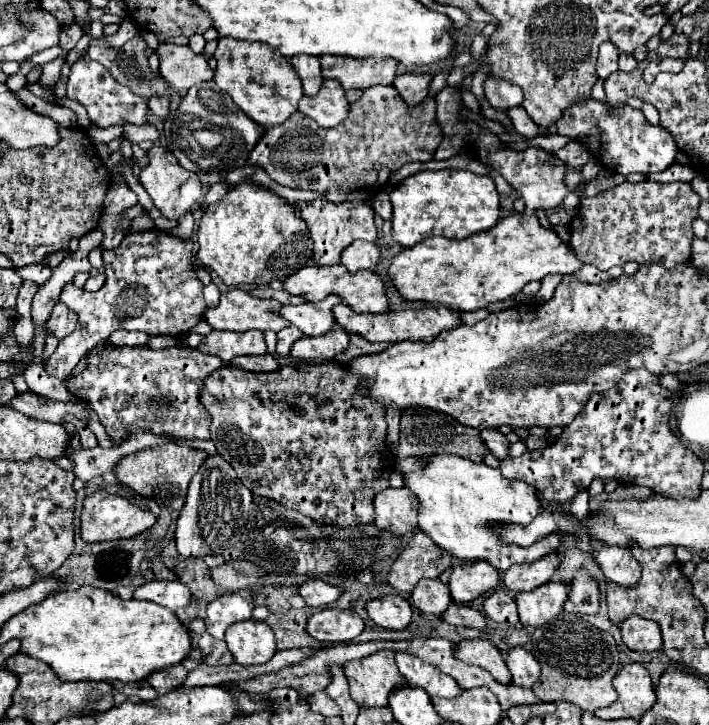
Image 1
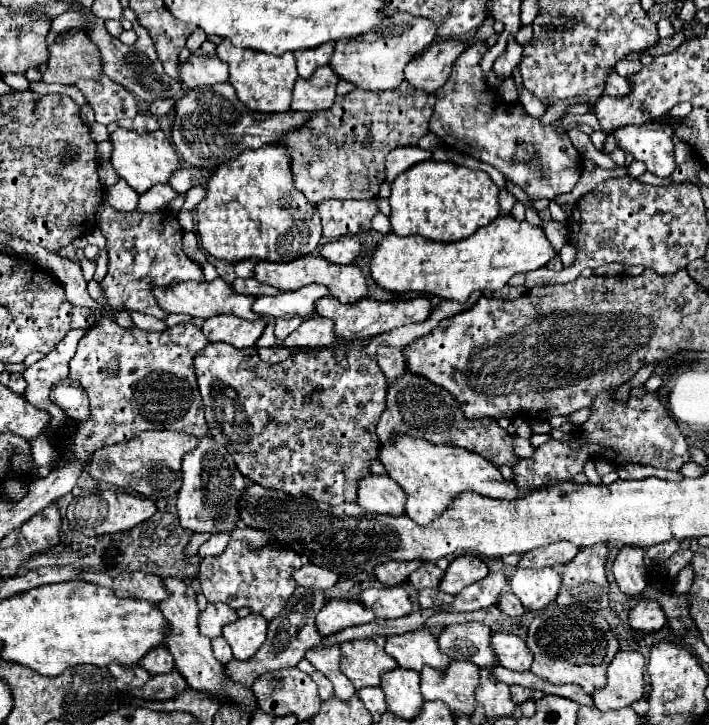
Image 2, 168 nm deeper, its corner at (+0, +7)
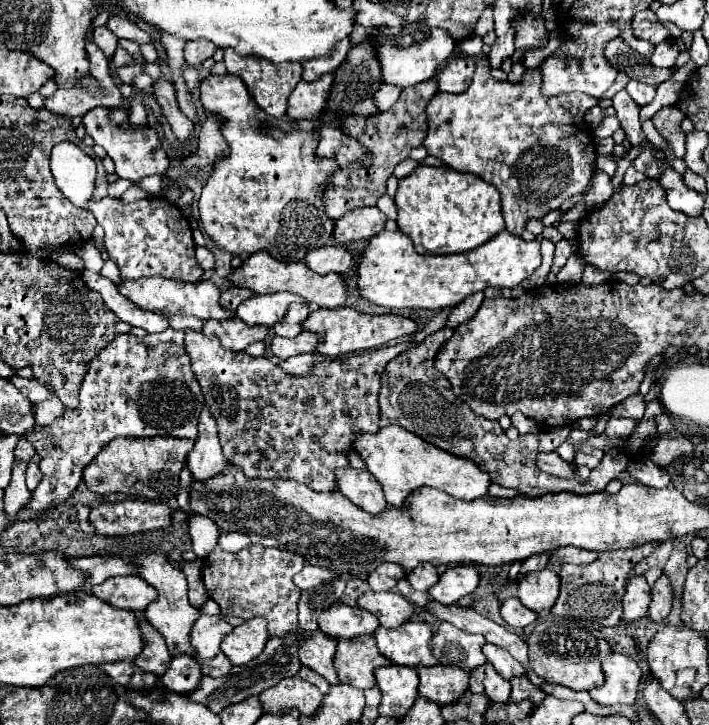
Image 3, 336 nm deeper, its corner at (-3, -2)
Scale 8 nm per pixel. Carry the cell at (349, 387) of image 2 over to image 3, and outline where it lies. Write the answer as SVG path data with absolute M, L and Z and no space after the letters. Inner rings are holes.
M190 329L184 337L186 353L192 359L192 371L196 373L206 405L210 407L210 413L218 423L218 437L224 457L230 463L242 467L246 477L294 479L314 491L332 491L338 487L334 471L348 465L346 453L352 449L354 433L376 433L376 429L380 429L380 375L390 359L414 345L416 343L400 341L398 345L382 347L360 355L322 359L316 361L312 375L292 377L268 357L250 357L246 353L232 353L230 349L224 349L220 341L216 341L216 337L204 337L204 333Z

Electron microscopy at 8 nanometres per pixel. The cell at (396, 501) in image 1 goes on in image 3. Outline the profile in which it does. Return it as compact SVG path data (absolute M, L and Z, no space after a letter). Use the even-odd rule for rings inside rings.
M336 469L336 479L338 479L338 491L344 493L354 505L362 507L368 513L382 513L386 509L386 499L382 493L380 483L372 477L372 473L362 471L362 469Z

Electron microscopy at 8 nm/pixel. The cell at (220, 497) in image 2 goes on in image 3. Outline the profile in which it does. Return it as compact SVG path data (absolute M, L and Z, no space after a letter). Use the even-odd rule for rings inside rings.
M202 407L200 421L198 421L198 437L194 441L192 451L188 453L188 467L194 475L194 479L202 481L206 477L214 477L226 467L226 457L222 455L220 443L218 443L218 431L216 421L210 415L208 407Z

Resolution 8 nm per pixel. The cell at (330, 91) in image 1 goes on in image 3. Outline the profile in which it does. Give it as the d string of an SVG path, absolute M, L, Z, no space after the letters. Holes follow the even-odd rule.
M324 75L318 81L300 81L292 95L288 97L288 111L286 115L292 119L316 119L324 113L328 93L332 87L334 75Z

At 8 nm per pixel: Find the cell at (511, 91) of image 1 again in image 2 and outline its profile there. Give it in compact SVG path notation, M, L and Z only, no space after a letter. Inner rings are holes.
M509 38L509 44L505 48L505 52L495 60L493 64L493 72L497 78L501 80L507 80L513 76L513 70L517 68L519 60L521 60L521 46L515 42L515 38Z

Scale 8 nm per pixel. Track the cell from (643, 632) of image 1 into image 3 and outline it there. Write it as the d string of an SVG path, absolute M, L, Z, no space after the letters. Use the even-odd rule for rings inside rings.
M660 575L660 579L654 583L652 587L652 603L650 603L650 611L648 611L648 617L656 623L664 623L668 613L670 613L670 607L672 607L672 601L674 601L674 593L672 593L672 583L668 579L668 575Z

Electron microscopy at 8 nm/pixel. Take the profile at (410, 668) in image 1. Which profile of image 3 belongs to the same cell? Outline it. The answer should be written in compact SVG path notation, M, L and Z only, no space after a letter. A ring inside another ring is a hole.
M406 621L404 625L396 627L396 629L384 629L384 627L378 627L376 633L374 633L374 641L376 641L376 647L378 651L390 659L392 663L396 665L408 665L408 667L418 667L420 663L422 665L436 665L438 661L434 659L428 643L432 639L432 631L430 631L430 625L428 623L422 623L422 621Z

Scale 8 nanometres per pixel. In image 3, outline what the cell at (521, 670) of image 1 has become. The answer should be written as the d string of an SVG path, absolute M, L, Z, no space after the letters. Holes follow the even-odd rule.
M486 643L486 645L482 647L482 653L484 653L484 657L494 665L494 669L496 669L502 677L510 679L510 677L520 677L520 675L524 675L522 665L520 665L508 651L504 651L504 649L496 647L496 645Z

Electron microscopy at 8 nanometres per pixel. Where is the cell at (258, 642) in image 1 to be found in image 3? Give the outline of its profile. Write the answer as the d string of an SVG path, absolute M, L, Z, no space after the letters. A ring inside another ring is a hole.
M254 617L234 627L222 639L222 653L234 665L244 665L244 661L252 661L252 657L258 657L262 653L266 641L268 641L266 621L264 617Z

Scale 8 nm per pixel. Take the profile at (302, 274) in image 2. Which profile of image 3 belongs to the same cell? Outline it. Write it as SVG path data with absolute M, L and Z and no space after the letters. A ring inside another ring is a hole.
M254 253L252 257L248 257L238 269L230 271L230 275L226 277L234 287L244 287L250 289L256 295L264 295L264 293L278 293L278 291L286 291L292 295L302 297L312 309L336 309L342 307L344 299L346 299L346 283L338 273L328 273L328 275L320 275L320 273L312 273L304 263L296 263L296 261L276 261L272 259L270 253Z

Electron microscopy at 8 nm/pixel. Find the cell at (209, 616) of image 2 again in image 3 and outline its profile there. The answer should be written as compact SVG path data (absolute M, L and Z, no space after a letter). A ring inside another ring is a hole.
M218 615L198 617L190 633L190 643L196 651L196 661L204 663L216 657L220 653L220 641L228 631L232 631L232 627Z

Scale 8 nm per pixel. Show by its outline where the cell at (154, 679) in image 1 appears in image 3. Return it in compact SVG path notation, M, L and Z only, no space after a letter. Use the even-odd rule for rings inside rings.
M140 617L138 625L140 625L140 631L144 633L146 645L144 645L142 653L134 659L134 663L144 671L150 671L150 673L156 673L158 677L162 677L172 659L168 653L166 641L164 641L164 637L160 637L160 633L156 629L152 629L152 625L146 621L146 617Z

